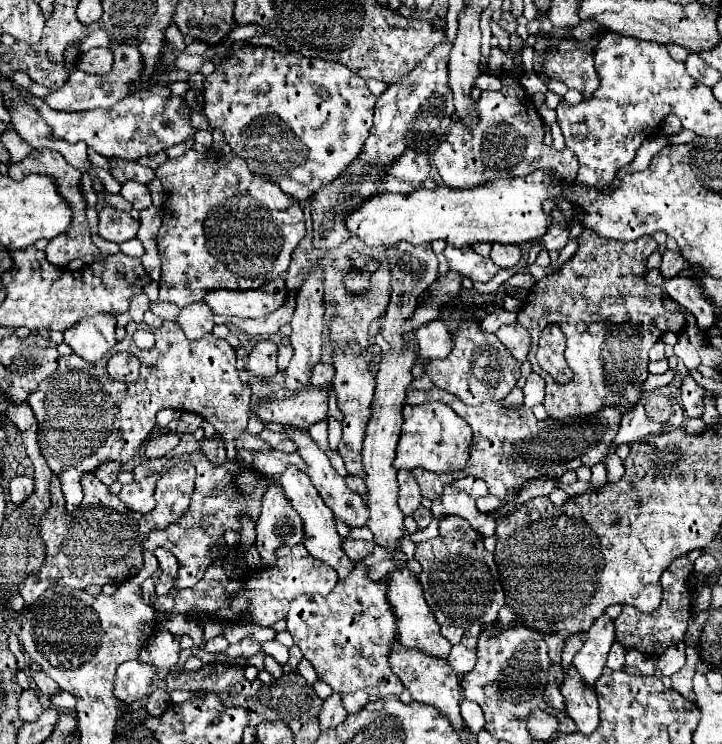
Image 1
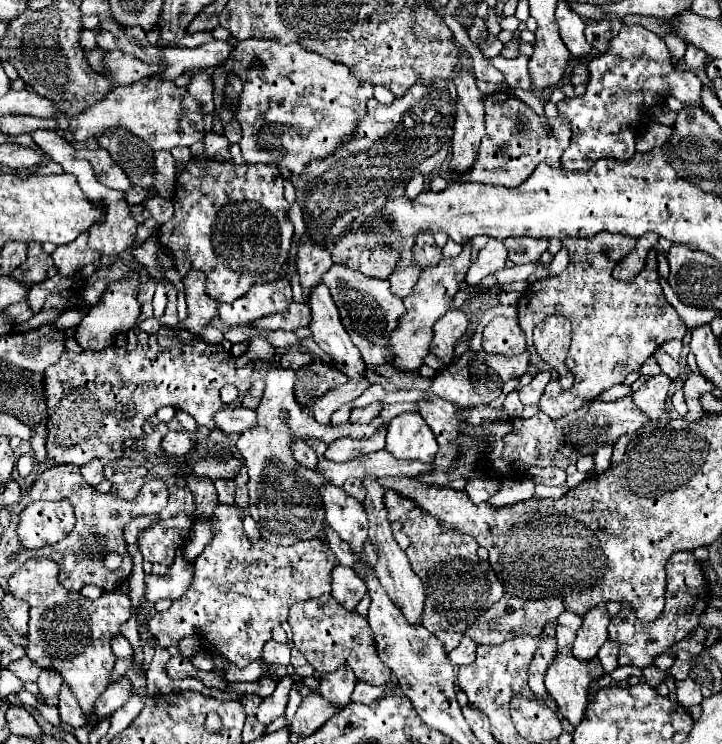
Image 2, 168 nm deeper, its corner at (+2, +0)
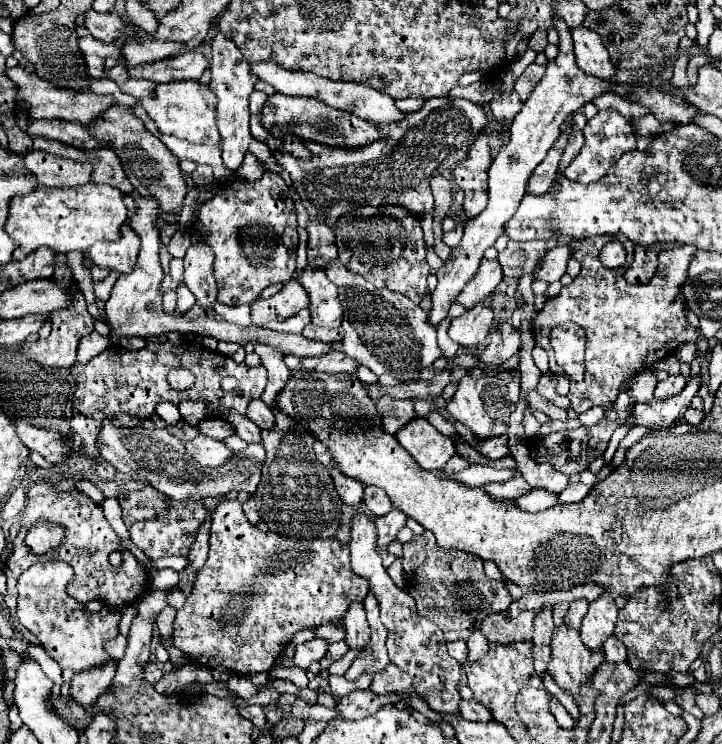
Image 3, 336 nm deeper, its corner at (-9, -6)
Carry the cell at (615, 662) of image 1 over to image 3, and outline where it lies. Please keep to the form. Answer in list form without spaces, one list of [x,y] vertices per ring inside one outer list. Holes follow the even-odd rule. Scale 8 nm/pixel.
[[[611,637],[611,639],[605,641],[605,645],[603,645],[603,653],[605,653],[607,663],[611,663],[611,665],[619,665],[619,663],[627,661],[625,645],[623,645],[619,639],[615,639],[615,637]]]

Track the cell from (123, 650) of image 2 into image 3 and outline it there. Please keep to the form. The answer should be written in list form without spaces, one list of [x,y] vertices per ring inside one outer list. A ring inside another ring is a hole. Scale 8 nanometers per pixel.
[[[117,635],[117,639],[105,643],[105,651],[107,651],[115,661],[119,661],[119,659],[123,657],[123,653],[125,653],[125,645],[127,645],[127,637],[125,637],[125,635]]]

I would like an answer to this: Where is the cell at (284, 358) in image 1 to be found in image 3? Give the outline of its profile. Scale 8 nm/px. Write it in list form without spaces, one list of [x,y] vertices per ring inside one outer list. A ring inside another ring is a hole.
[[[329,351],[319,357],[307,357],[301,359],[301,369],[307,371],[327,371],[327,373],[355,373],[357,363],[353,359],[347,359],[345,353]]]

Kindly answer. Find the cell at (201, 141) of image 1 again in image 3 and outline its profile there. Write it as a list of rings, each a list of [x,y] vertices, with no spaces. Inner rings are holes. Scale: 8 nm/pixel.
[[[247,153],[245,159],[243,159],[243,163],[241,163],[241,167],[239,167],[239,171],[235,171],[235,173],[237,173],[237,177],[241,177],[245,181],[255,181],[255,179],[259,179],[263,175],[263,171],[265,169],[257,163],[255,155]]]

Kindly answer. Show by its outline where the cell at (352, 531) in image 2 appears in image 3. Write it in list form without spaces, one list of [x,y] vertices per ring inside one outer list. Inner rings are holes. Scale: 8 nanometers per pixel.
[[[355,513],[351,523],[351,541],[349,541],[349,551],[351,551],[351,567],[357,575],[361,575],[363,579],[369,581],[371,591],[375,593],[377,601],[379,601],[379,609],[381,609],[381,623],[387,627],[389,637],[387,637],[387,651],[389,651],[389,659],[391,663],[395,663],[397,667],[401,667],[403,671],[407,671],[413,679],[413,689],[417,691],[417,695],[421,695],[427,705],[439,713],[445,719],[451,717],[459,717],[459,681],[461,681],[461,665],[449,657],[447,653],[447,641],[443,637],[443,631],[439,631],[439,627],[421,617],[417,607],[415,607],[415,599],[401,587],[397,587],[387,569],[381,563],[379,553],[375,551],[377,547],[377,527],[375,521],[365,515],[365,513]]]

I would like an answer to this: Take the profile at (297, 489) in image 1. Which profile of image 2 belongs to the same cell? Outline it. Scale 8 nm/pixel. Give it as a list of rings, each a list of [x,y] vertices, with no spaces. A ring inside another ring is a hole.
[[[338,565],[332,573],[332,597],[344,607],[354,609],[366,595],[366,585],[356,577],[352,567]]]

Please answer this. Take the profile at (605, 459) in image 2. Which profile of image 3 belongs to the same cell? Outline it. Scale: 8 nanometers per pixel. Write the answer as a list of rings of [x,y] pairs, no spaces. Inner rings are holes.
[[[623,425],[623,427],[619,427],[619,429],[613,433],[613,437],[611,437],[611,441],[609,441],[609,445],[607,445],[605,453],[603,453],[605,463],[611,463],[611,459],[613,459],[615,451],[617,451],[617,447],[619,447],[619,443],[621,443],[621,439],[627,435],[627,431],[629,431],[629,429],[631,429],[631,425],[629,425],[629,427],[627,427],[627,425]]]

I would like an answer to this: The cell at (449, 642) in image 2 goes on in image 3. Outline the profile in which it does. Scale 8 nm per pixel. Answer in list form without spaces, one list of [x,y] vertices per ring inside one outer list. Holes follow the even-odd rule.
[[[451,641],[451,643],[447,643],[447,649],[449,649],[449,655],[453,659],[457,659],[459,663],[463,663],[463,659],[467,657],[467,645],[465,645],[465,641]]]

